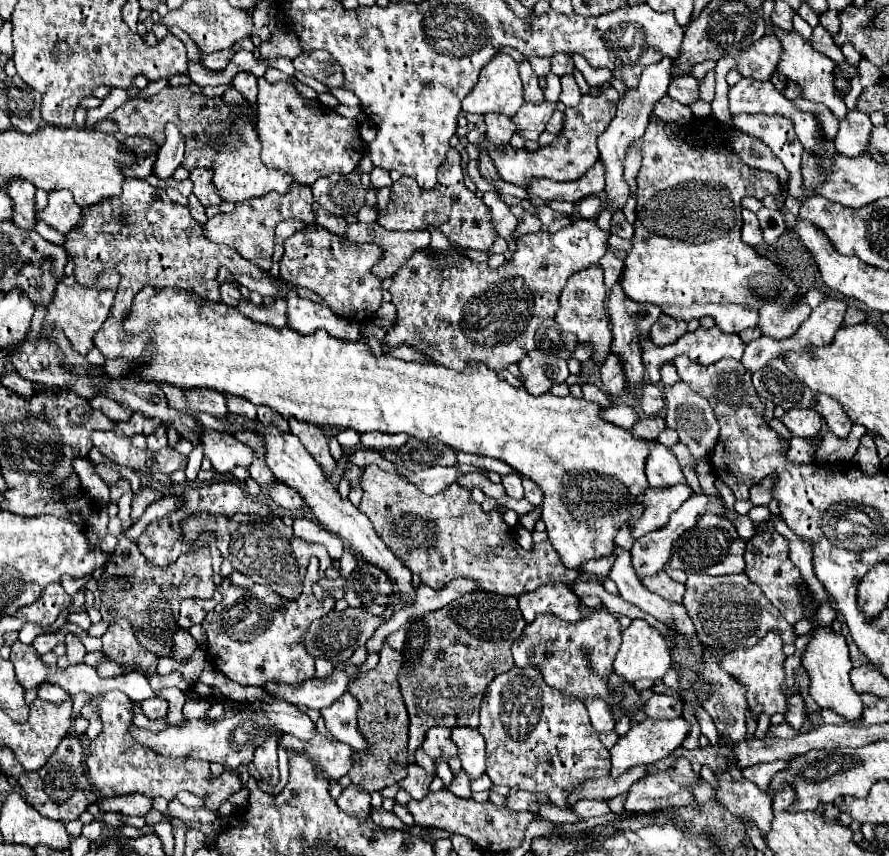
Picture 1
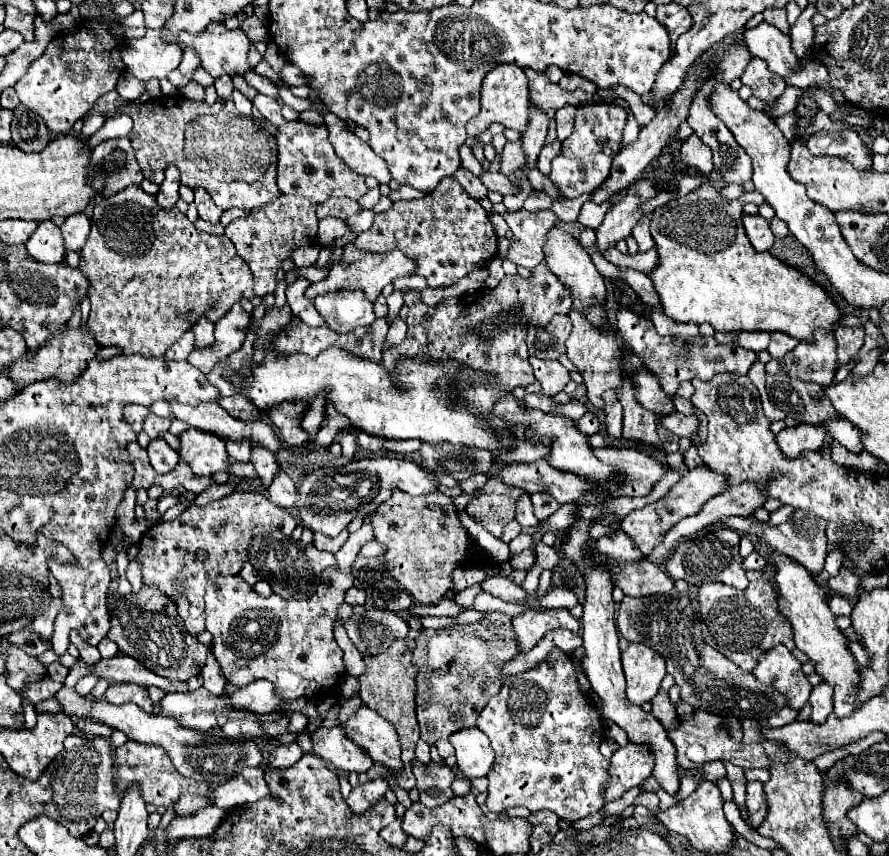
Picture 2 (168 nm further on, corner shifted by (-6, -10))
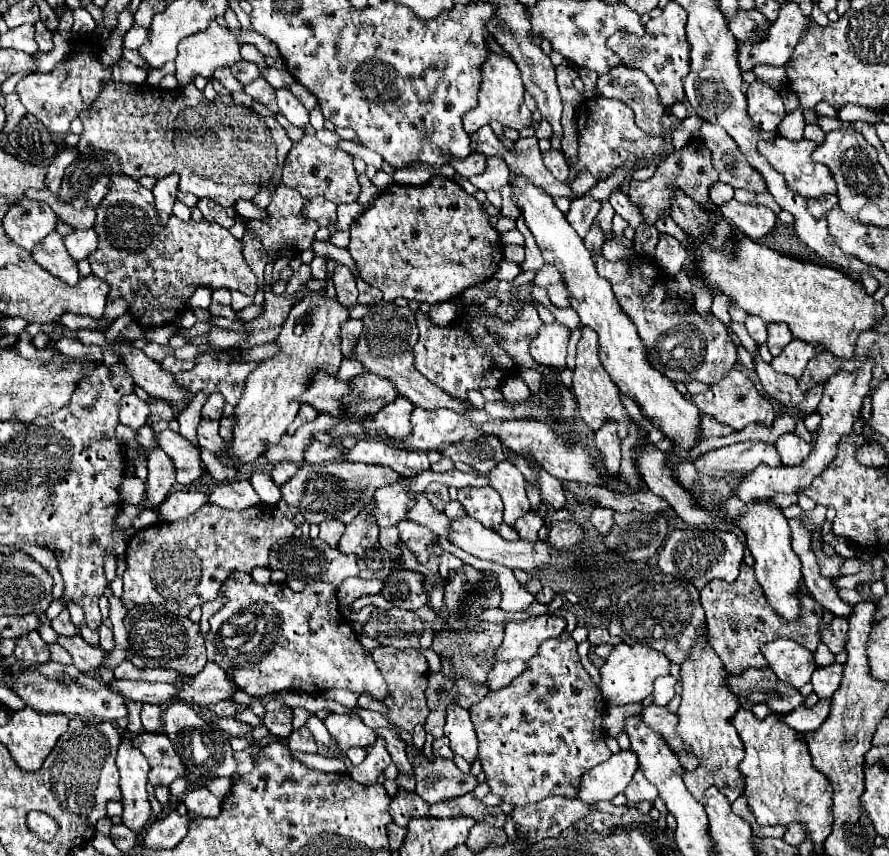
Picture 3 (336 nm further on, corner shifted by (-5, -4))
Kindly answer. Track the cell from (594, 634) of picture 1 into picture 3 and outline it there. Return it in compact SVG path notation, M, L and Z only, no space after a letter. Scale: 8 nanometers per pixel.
M508 661L508 663L496 663L488 677L486 677L486 687L490 691L498 691L502 687L506 687L518 673L522 673L526 669L526 665L522 661Z

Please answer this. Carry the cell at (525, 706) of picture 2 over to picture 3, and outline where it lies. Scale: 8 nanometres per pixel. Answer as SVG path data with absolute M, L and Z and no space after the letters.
M570 633L546 639L540 653L528 661L524 673L520 673L508 687L490 691L478 705L470 709L476 737L480 741L478 757L486 773L486 783L494 795L500 795L506 803L528 805L542 801L550 795L574 797L582 773L606 761L612 753L606 747L602 719L606 705L598 685L590 679L580 663L576 641Z

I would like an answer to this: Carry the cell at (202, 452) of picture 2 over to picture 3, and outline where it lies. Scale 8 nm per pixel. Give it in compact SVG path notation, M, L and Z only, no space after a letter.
M170 429L160 431L156 435L156 441L158 441L156 447L162 449L174 463L176 483L190 485L204 473L200 467L200 451L190 441L186 441L184 437L180 437Z

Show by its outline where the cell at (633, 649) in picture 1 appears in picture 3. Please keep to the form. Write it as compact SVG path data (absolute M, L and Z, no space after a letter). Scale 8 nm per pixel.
M626 645L614 647L612 655L600 665L600 691L608 705L628 705L642 703L654 689L654 679L670 673L670 661L664 653L650 649L648 645Z

